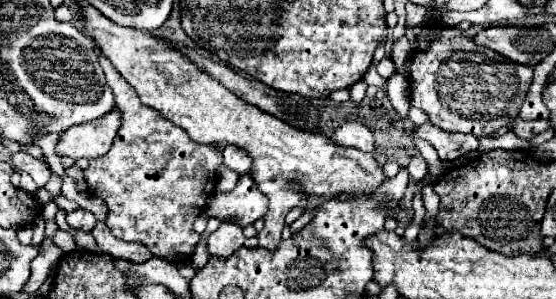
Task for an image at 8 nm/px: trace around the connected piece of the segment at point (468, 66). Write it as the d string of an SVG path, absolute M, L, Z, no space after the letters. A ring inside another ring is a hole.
M450 27L440 31L444 33L440 39L412 57L408 77L412 107L426 111L436 127L454 133L484 137L510 125L520 113L532 83L532 69L528 65L512 63L488 47L476 45L472 39L464 37L464 31Z

